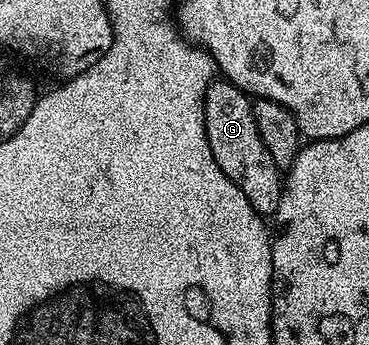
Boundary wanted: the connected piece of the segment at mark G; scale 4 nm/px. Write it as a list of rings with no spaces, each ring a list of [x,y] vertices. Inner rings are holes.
[[[231,81],[210,82],[203,104],[207,144],[211,144],[211,156],[215,156],[215,164],[219,164],[219,168],[223,168],[225,175],[237,185],[239,192],[247,196],[251,208],[255,208],[255,212],[262,216],[273,216],[279,208],[283,174],[263,144],[259,128],[255,128],[253,103],[254,99]]]

